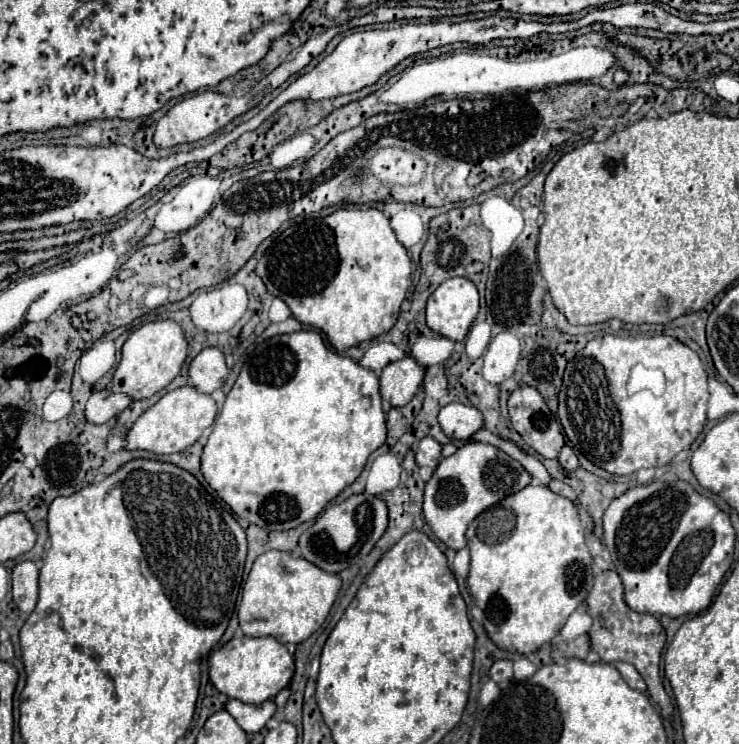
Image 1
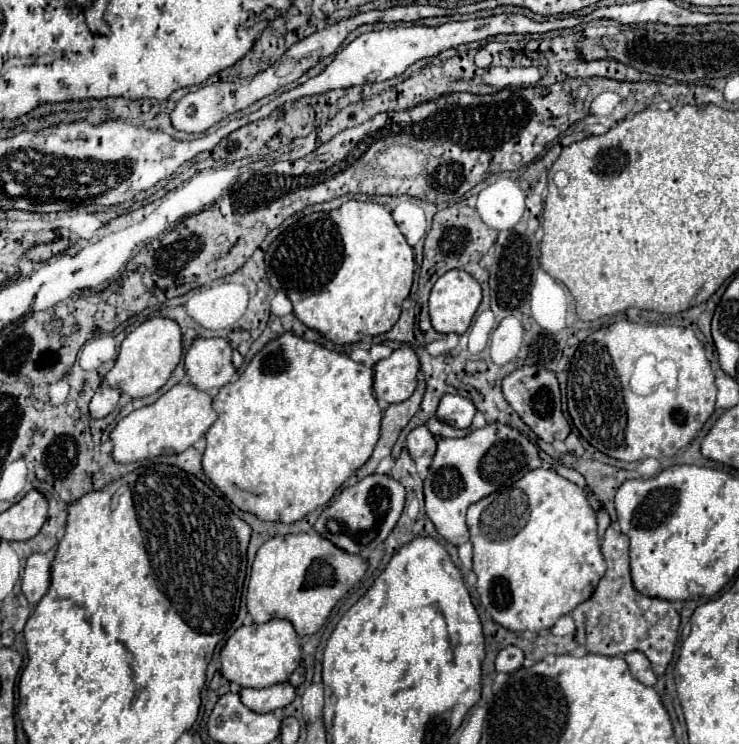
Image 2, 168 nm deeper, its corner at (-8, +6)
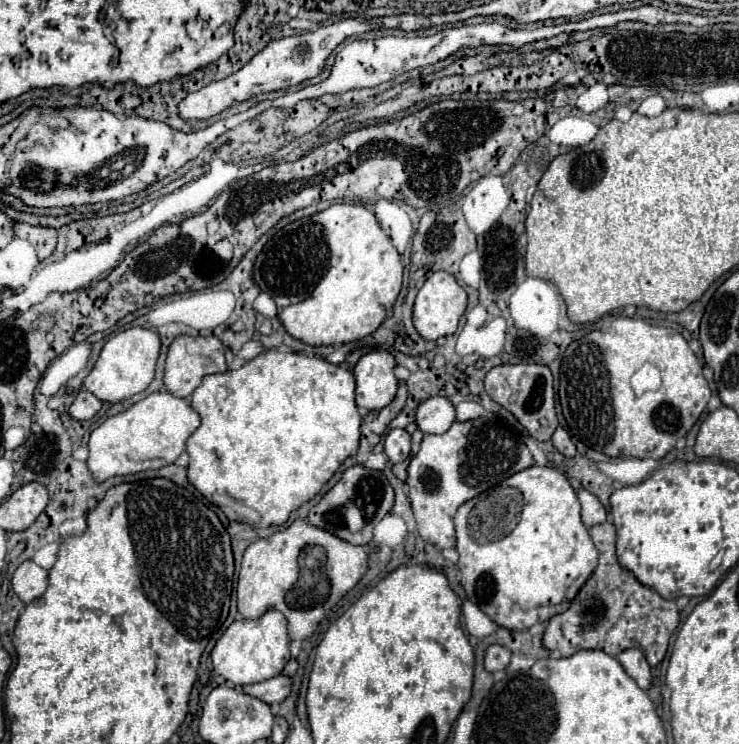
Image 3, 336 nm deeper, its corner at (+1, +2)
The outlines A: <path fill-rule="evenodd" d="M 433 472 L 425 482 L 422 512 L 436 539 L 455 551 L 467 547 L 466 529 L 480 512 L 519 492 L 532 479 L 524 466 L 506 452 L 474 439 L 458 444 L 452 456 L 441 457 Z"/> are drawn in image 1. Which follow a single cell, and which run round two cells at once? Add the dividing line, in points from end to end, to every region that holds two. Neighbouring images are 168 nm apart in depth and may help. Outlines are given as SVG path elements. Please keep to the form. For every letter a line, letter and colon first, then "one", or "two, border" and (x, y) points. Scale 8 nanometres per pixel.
A: one

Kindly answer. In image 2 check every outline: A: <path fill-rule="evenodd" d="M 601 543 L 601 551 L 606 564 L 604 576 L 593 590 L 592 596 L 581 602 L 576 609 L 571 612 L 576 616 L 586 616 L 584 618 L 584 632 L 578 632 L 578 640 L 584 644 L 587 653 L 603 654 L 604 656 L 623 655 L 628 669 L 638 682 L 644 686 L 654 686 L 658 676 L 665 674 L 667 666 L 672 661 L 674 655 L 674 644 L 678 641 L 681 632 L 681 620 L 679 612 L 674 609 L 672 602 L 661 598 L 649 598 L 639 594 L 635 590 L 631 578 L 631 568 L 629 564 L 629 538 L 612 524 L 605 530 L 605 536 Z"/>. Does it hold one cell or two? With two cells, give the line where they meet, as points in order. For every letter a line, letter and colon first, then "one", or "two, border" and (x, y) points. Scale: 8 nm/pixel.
A: two, border (623, 655), (627, 651), (640, 651), (657, 676)

